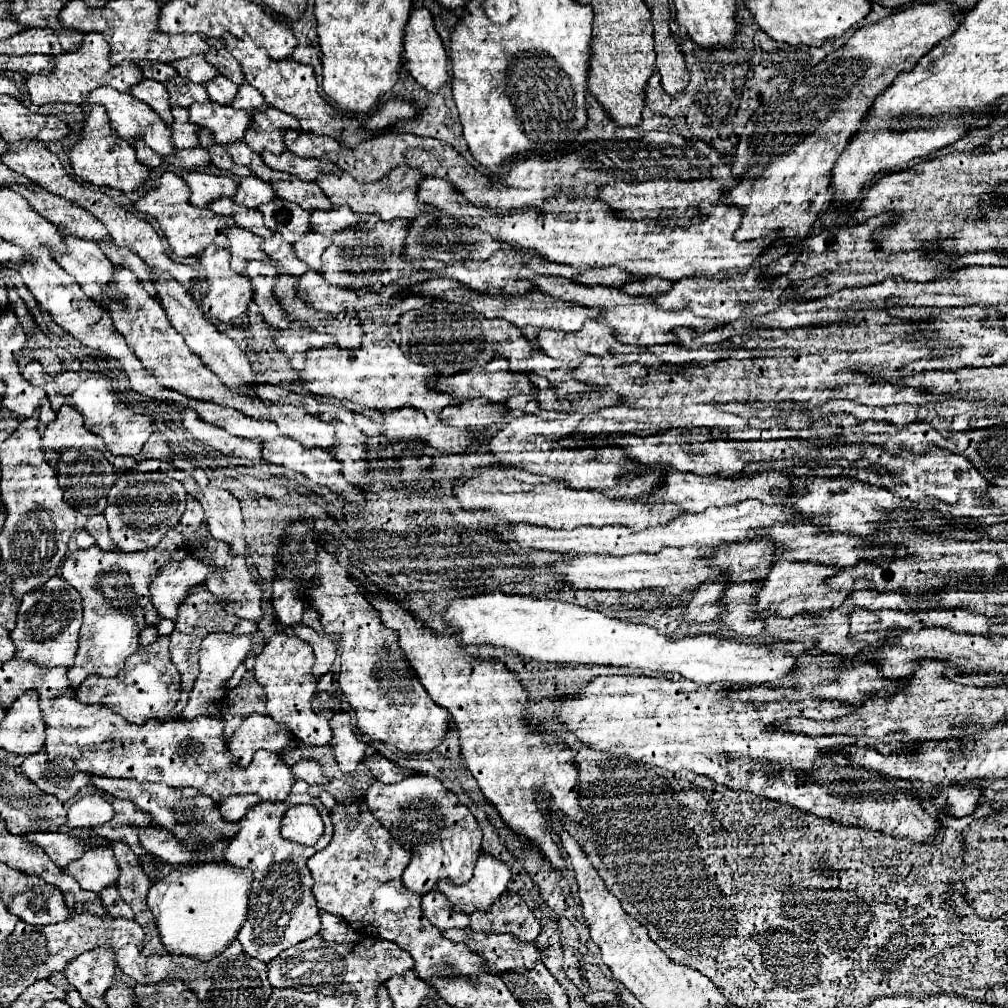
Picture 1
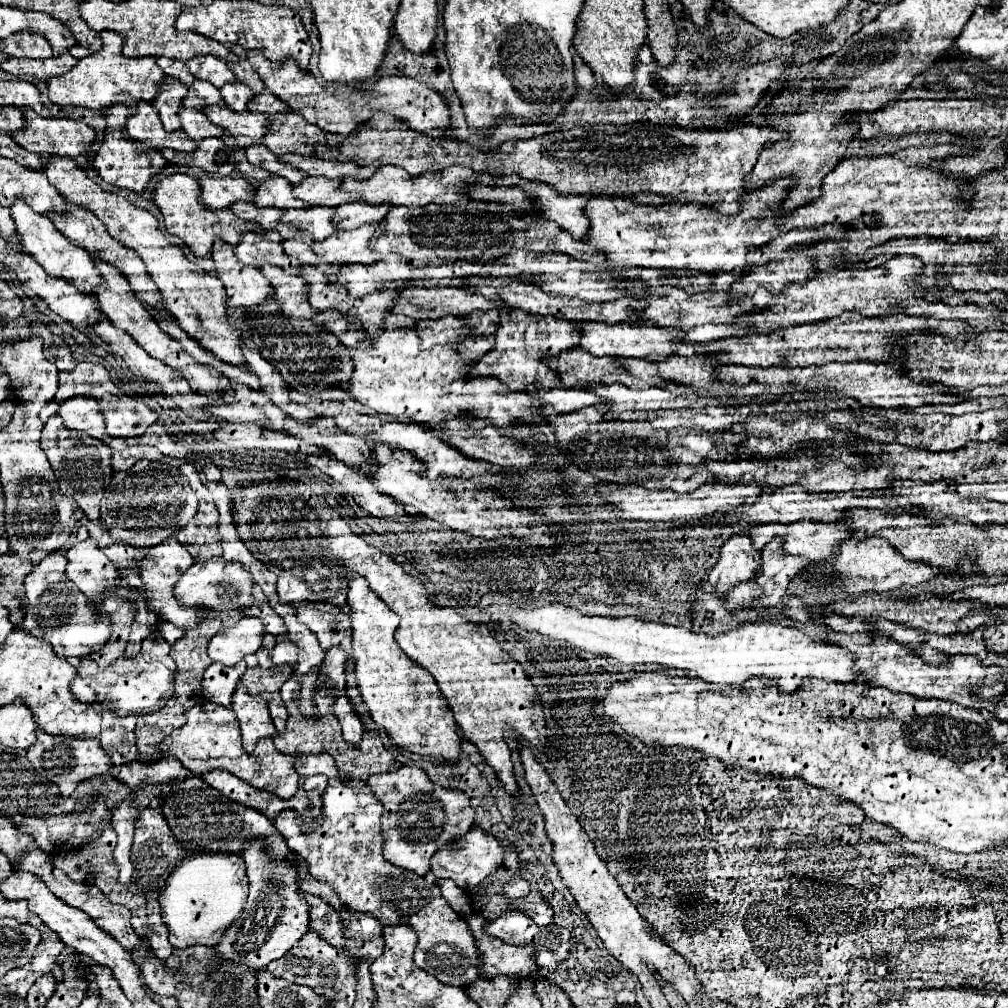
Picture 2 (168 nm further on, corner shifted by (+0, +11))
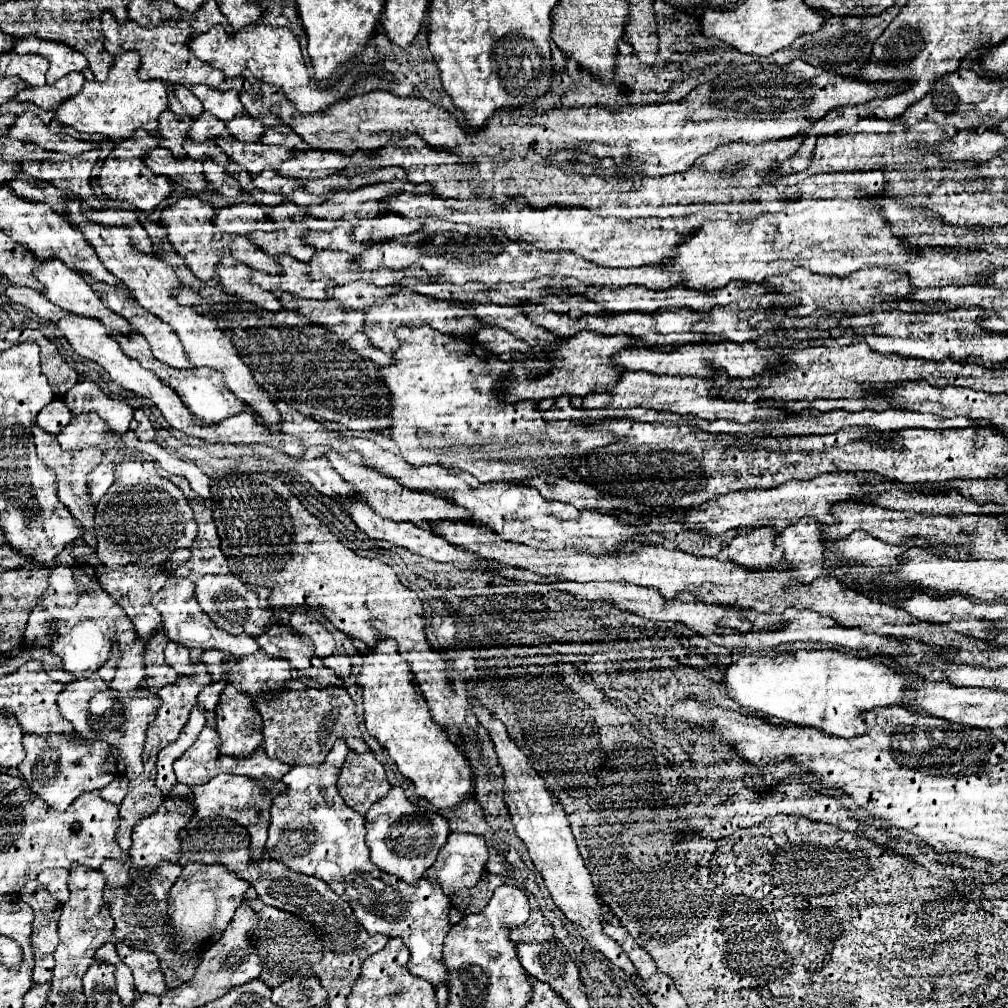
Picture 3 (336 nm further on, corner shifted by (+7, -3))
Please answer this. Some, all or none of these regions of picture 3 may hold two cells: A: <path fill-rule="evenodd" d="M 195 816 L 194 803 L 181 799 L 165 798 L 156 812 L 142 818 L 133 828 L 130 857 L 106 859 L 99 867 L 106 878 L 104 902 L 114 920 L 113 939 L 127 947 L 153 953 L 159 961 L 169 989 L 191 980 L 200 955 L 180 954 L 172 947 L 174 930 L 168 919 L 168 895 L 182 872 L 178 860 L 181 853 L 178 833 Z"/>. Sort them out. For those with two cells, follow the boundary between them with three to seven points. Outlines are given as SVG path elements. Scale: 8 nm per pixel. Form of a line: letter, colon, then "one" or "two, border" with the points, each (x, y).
A: two, border (130, 856), (129, 879), (131, 881), (149, 872), (162, 859), (169, 859), (177, 863)

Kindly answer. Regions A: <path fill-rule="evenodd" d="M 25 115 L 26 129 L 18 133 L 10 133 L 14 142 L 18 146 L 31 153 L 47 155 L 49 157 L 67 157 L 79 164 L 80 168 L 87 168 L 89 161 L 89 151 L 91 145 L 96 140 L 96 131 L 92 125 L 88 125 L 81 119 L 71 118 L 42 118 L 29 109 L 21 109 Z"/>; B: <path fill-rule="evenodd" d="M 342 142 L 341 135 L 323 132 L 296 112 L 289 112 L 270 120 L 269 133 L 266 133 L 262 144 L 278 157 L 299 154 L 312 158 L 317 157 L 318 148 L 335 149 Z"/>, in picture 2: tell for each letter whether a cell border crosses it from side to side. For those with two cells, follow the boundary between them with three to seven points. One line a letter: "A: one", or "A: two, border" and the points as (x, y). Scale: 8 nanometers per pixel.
A: one
B: one

